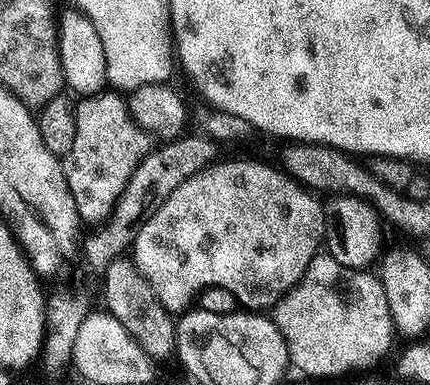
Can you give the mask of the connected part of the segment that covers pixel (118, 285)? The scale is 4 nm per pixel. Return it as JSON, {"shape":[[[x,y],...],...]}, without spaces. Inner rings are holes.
{"shape":[[[128,257],[117,258],[103,271],[100,278],[101,298],[105,301],[104,309],[107,313],[115,316],[123,328],[127,328],[131,340],[135,340],[135,344],[139,344],[139,348],[143,348],[149,358],[162,360],[168,354],[170,357],[177,342],[174,315],[165,310],[163,304],[159,304],[155,292],[151,292],[151,284],[143,280],[134,262]]]}

